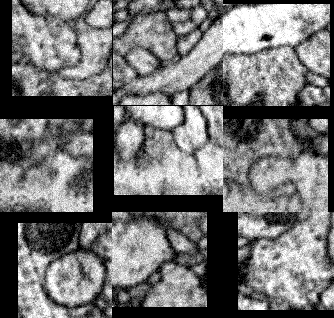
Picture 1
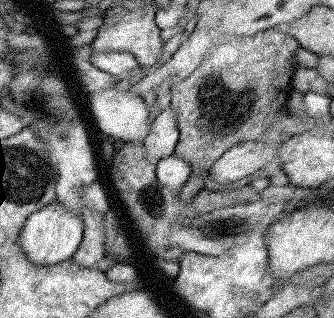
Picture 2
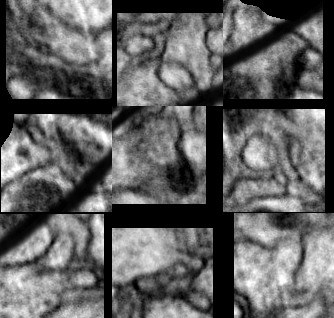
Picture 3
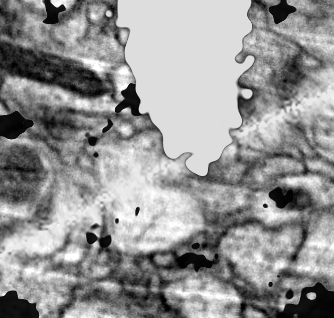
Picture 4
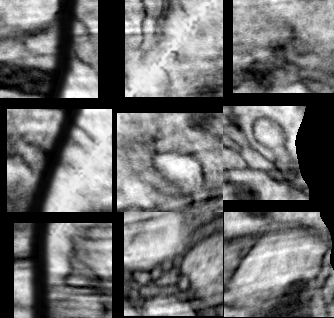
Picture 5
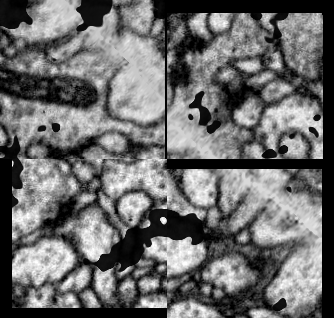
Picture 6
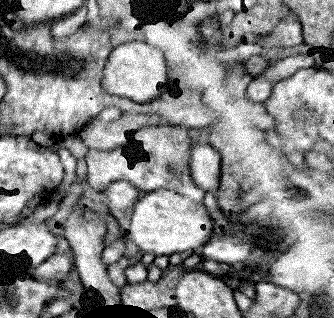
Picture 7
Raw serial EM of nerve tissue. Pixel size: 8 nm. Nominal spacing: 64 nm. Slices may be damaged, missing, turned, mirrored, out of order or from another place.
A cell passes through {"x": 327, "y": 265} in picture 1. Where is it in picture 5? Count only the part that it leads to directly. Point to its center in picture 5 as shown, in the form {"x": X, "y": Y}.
{"x": 214, "y": 269}

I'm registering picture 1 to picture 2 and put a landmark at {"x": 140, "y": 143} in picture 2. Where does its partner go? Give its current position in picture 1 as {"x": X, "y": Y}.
{"x": 170, "y": 127}

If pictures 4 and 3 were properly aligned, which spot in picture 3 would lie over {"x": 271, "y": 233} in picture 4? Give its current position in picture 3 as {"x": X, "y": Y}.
{"x": 270, "y": 251}

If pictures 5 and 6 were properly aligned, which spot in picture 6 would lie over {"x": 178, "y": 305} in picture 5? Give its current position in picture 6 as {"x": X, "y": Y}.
{"x": 202, "y": 310}

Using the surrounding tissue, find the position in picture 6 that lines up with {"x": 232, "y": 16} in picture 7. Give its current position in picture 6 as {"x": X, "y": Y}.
{"x": 212, "y": 40}

